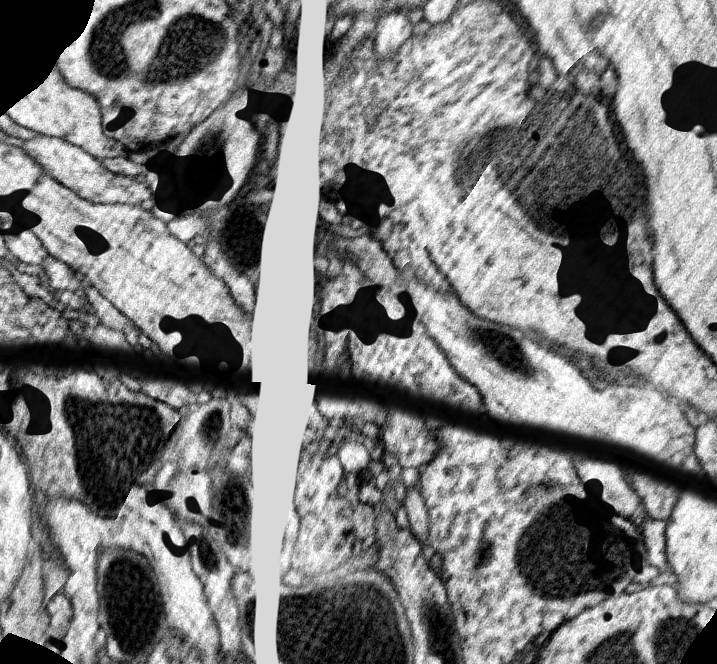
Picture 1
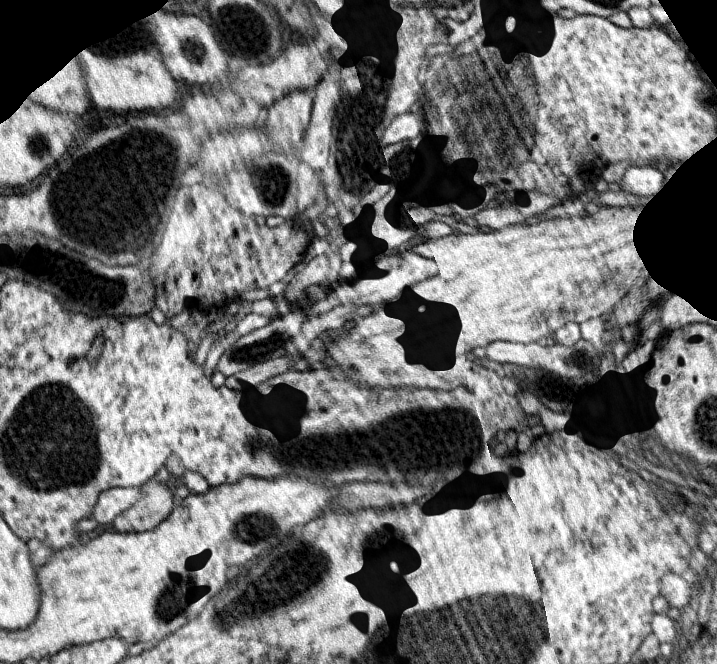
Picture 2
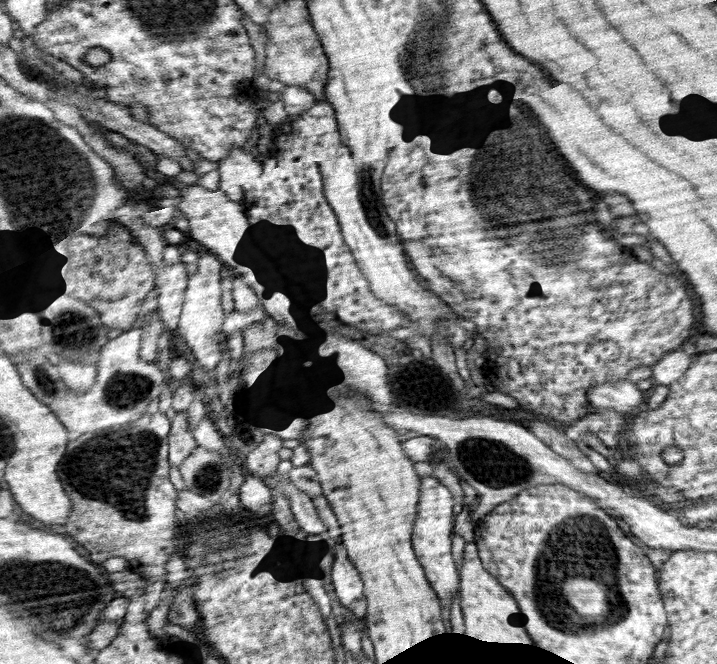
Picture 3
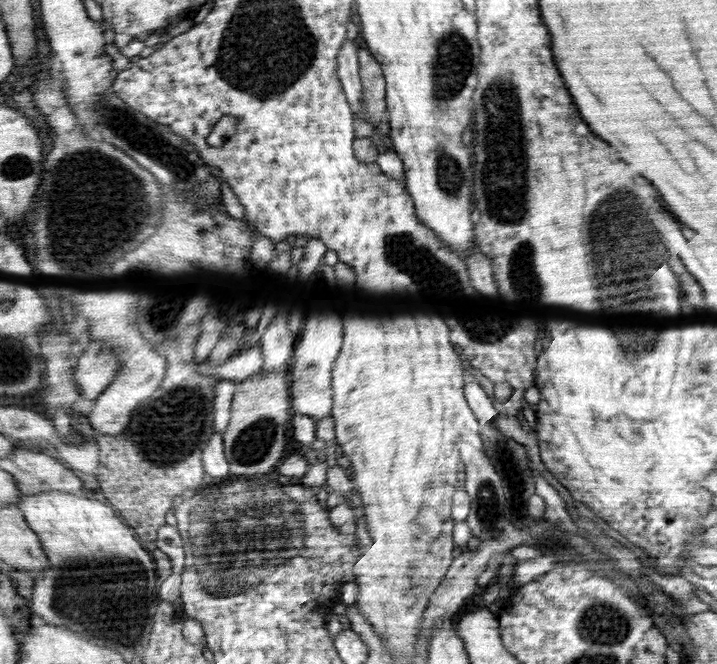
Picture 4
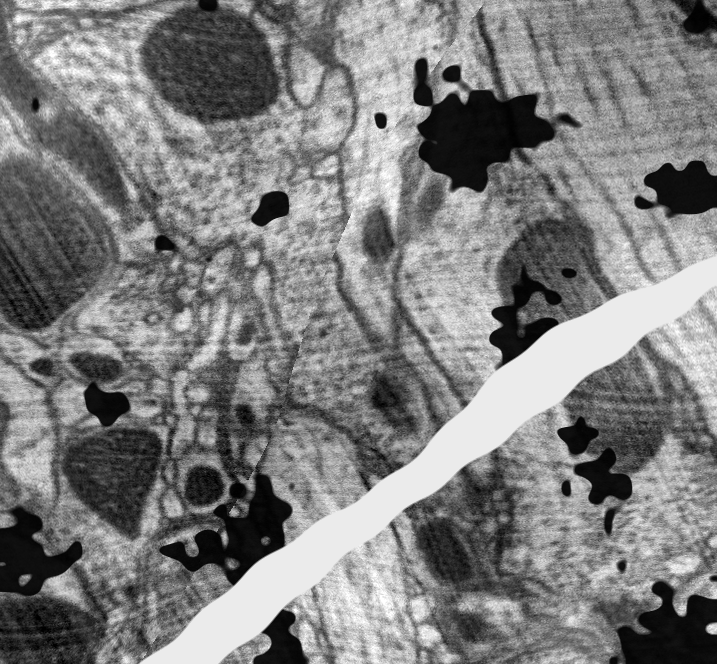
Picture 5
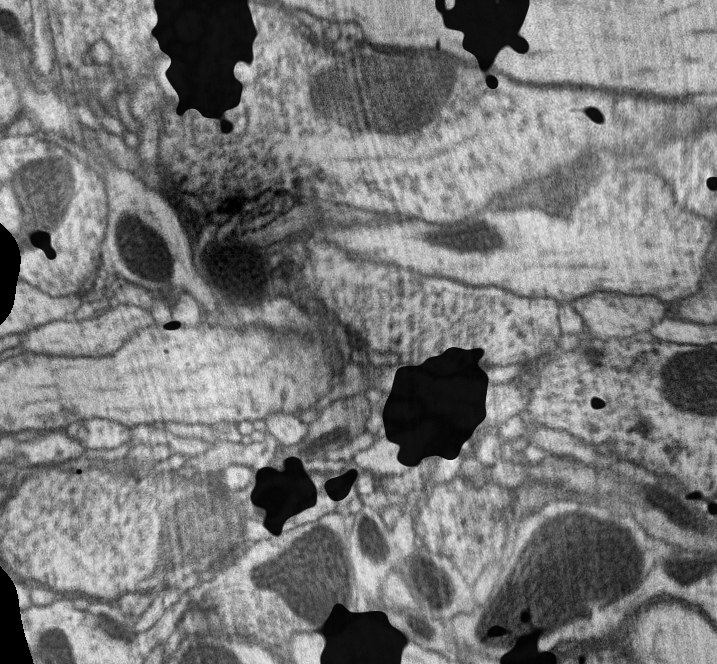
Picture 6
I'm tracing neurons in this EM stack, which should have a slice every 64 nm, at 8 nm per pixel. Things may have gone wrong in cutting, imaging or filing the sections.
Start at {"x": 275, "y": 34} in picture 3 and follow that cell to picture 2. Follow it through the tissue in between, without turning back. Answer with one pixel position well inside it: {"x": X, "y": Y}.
{"x": 155, "y": 504}

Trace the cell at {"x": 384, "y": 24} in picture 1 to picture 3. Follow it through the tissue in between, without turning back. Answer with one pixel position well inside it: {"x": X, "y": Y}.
{"x": 623, "y": 397}

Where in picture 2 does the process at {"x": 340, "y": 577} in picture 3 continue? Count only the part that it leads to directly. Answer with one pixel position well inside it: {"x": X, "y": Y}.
{"x": 642, "y": 181}

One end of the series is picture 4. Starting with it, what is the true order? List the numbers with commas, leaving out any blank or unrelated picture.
4, 2, 5, 1, 6, 3

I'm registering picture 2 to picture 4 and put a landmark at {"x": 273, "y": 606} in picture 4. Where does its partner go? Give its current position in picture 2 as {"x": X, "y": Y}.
{"x": 567, "y": 97}

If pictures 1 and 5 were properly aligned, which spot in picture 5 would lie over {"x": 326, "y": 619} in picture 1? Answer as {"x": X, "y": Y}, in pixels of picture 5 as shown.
{"x": 59, "y": 286}

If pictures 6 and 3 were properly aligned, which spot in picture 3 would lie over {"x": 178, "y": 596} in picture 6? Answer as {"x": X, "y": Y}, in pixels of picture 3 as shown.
{"x": 160, "y": 583}

